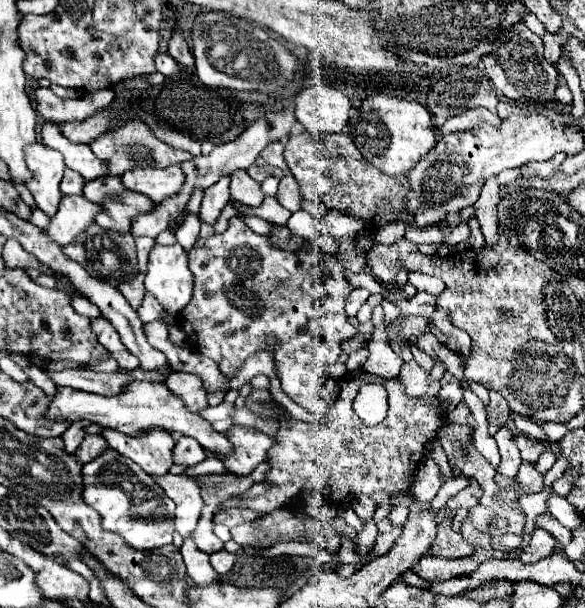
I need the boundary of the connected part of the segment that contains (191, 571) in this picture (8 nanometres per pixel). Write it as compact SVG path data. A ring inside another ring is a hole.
M189 537L183 547L181 547L183 561L187 565L187 575L197 583L197 585L211 585L213 581L219 581L221 575L211 567L209 557L205 553L199 553L199 549L193 543L193 537Z

